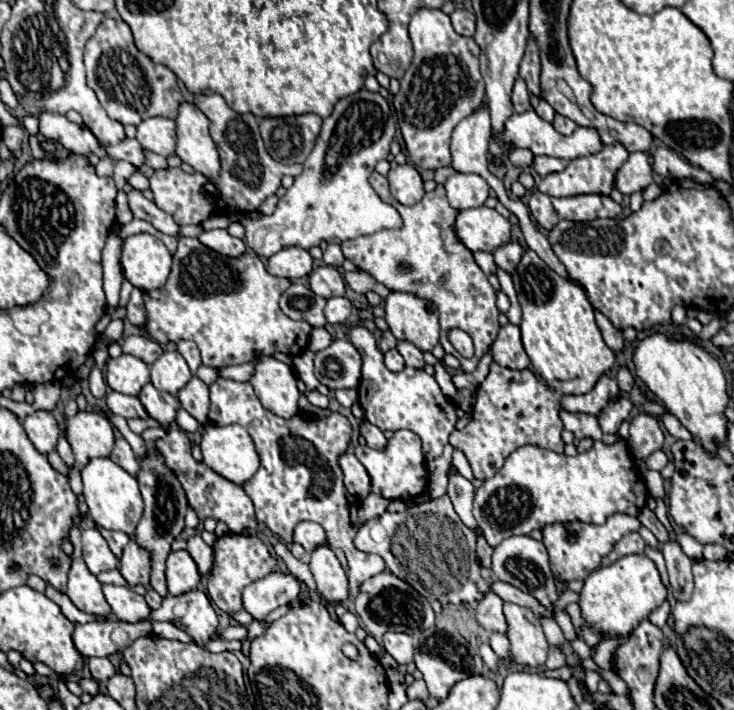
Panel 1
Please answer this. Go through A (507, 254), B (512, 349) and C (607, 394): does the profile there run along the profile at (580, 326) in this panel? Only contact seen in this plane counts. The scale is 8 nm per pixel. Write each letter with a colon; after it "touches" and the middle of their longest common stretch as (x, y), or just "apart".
A: touches (519, 261)
B: touches (524, 347)
C: touches (589, 390)

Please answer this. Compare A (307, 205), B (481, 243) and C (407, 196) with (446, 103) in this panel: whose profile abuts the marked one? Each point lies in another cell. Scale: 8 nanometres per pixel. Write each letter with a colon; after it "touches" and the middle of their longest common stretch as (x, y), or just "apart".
A: touches (395, 117)
B: apart
C: touches (413, 164)

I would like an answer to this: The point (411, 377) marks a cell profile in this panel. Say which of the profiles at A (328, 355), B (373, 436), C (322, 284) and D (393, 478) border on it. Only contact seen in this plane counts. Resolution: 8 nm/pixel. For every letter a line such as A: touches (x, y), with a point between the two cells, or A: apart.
A: touches (361, 360)
B: touches (373, 424)
C: apart
D: touches (419, 439)

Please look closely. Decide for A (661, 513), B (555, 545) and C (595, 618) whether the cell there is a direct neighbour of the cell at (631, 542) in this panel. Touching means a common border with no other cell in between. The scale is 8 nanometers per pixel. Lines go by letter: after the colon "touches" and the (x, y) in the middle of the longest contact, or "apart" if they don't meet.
A: apart
B: touches (615, 544)
C: touches (622, 557)

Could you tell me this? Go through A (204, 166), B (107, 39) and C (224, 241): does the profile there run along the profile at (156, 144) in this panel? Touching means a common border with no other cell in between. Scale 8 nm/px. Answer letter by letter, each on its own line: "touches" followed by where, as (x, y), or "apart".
A: touches (176, 135)
B: touches (156, 116)
C: apart

